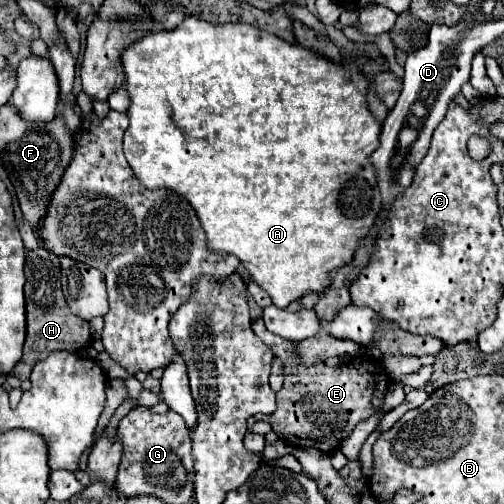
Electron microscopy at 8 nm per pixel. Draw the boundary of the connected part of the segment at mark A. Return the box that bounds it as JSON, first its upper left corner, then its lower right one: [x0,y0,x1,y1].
[122,19,382,309]

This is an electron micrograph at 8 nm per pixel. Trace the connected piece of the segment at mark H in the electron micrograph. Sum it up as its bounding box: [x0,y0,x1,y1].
[12,247,90,381]

